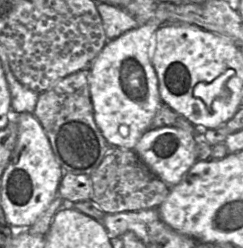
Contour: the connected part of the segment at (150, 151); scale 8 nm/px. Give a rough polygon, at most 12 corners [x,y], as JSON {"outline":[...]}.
{"outline":[[148,129],[133,149],[169,186],[197,162],[197,134]]}

